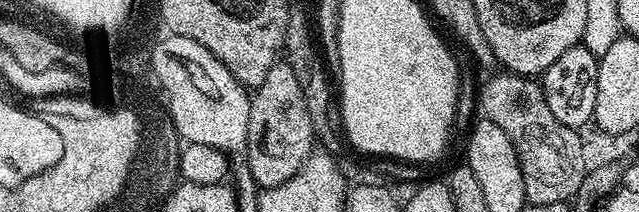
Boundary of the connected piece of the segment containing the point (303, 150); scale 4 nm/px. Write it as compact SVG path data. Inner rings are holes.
M278 60L270 68L262 86L255 89L251 102L244 156L259 187L273 188L298 172L312 154L316 142L304 91L288 61Z

